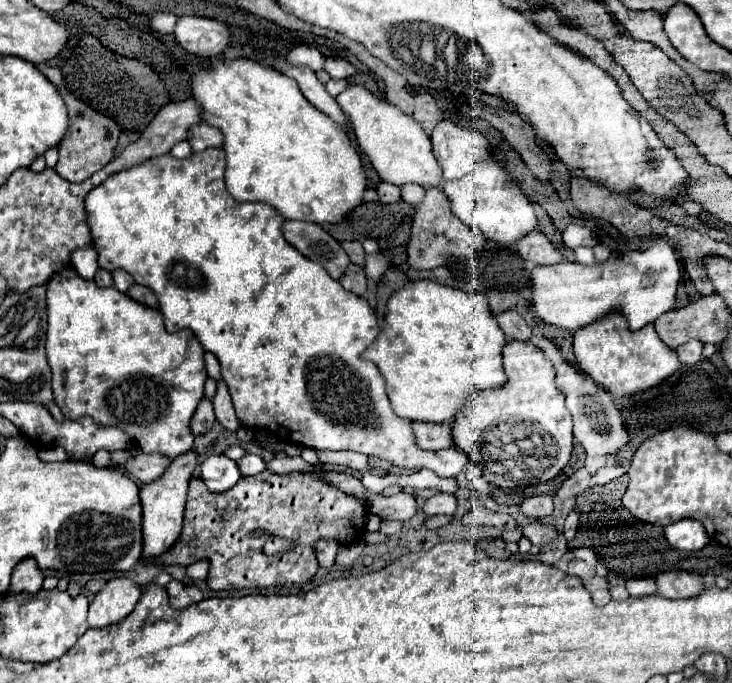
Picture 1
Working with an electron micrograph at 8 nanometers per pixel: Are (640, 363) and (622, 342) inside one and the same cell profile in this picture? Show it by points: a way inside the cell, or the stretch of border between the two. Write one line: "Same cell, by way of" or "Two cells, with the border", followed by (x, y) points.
Same cell, by way of (637, 350)

